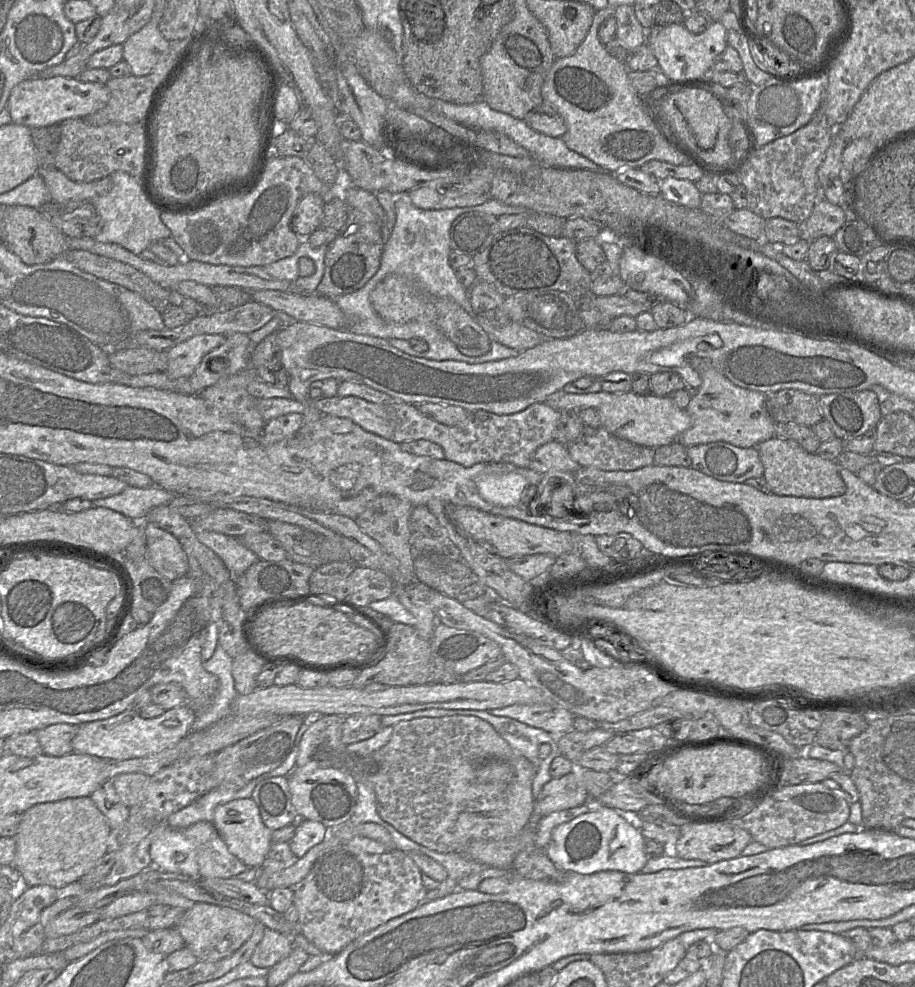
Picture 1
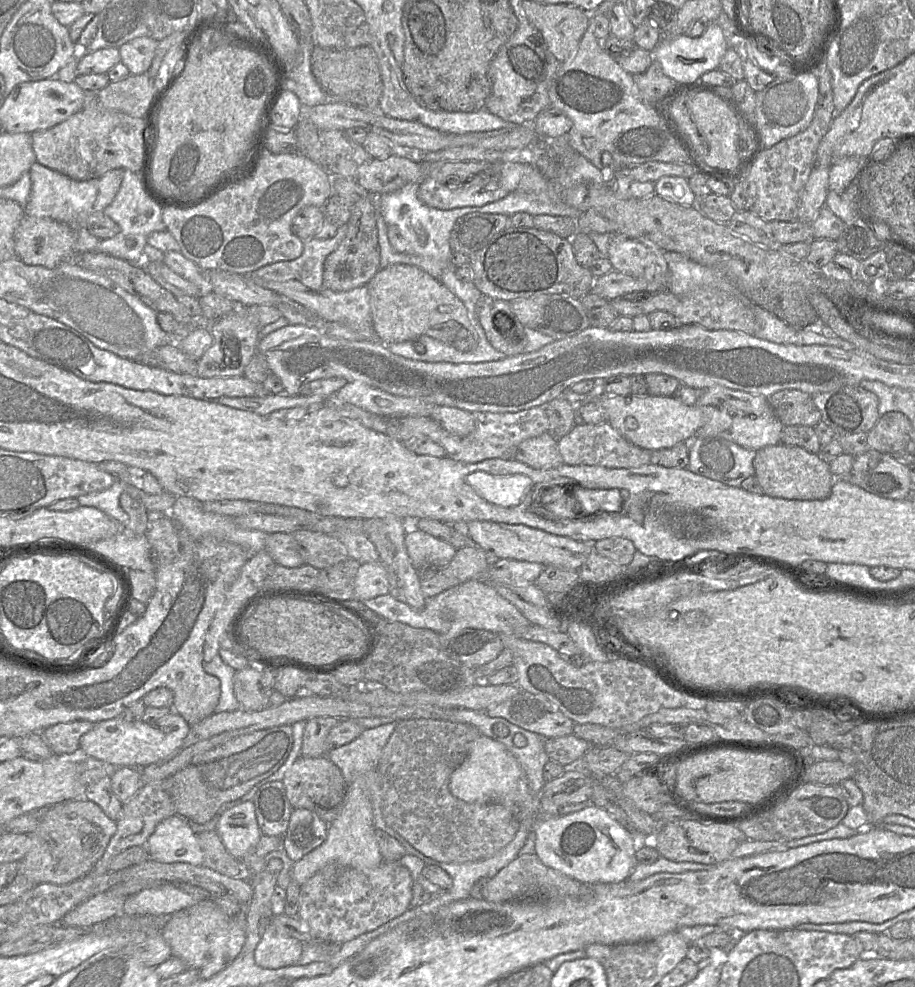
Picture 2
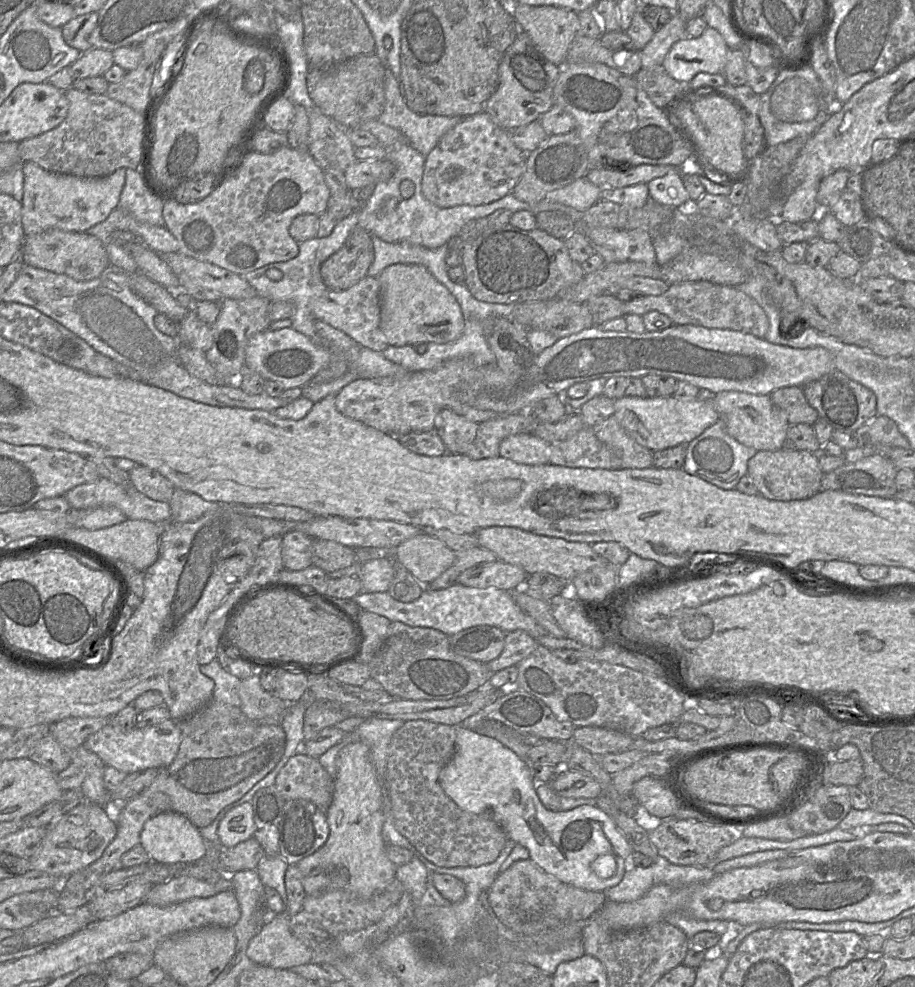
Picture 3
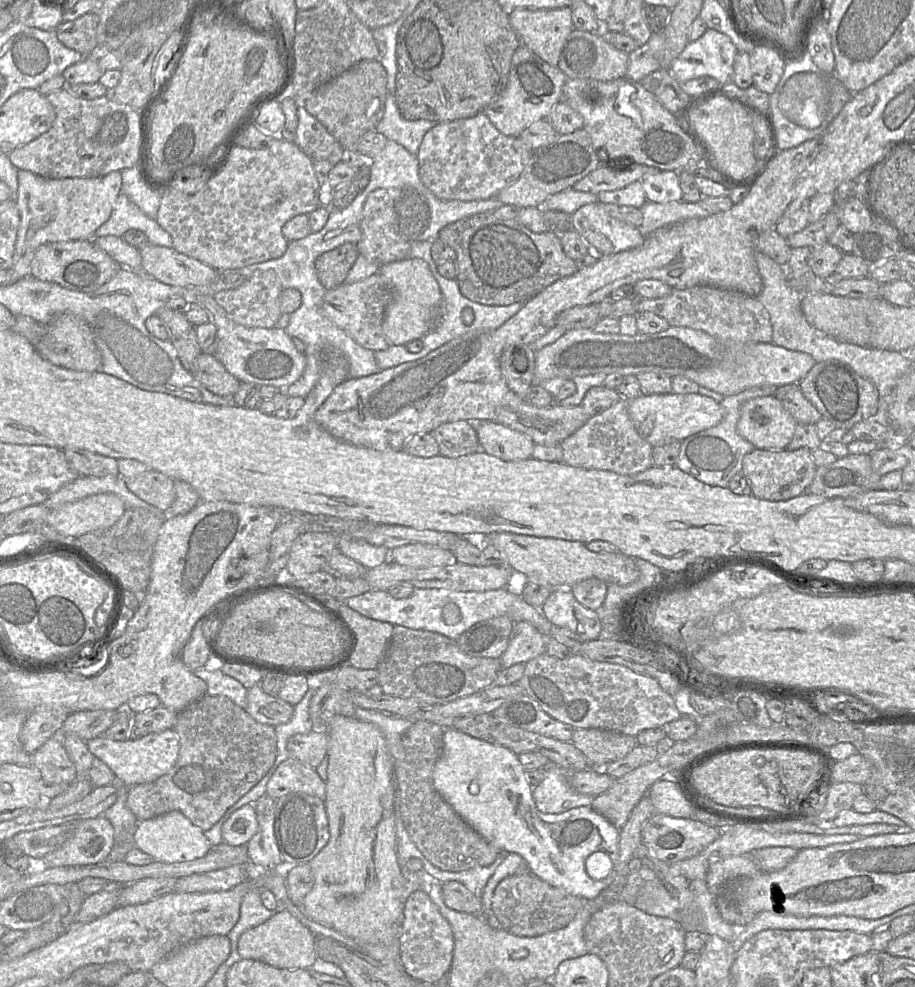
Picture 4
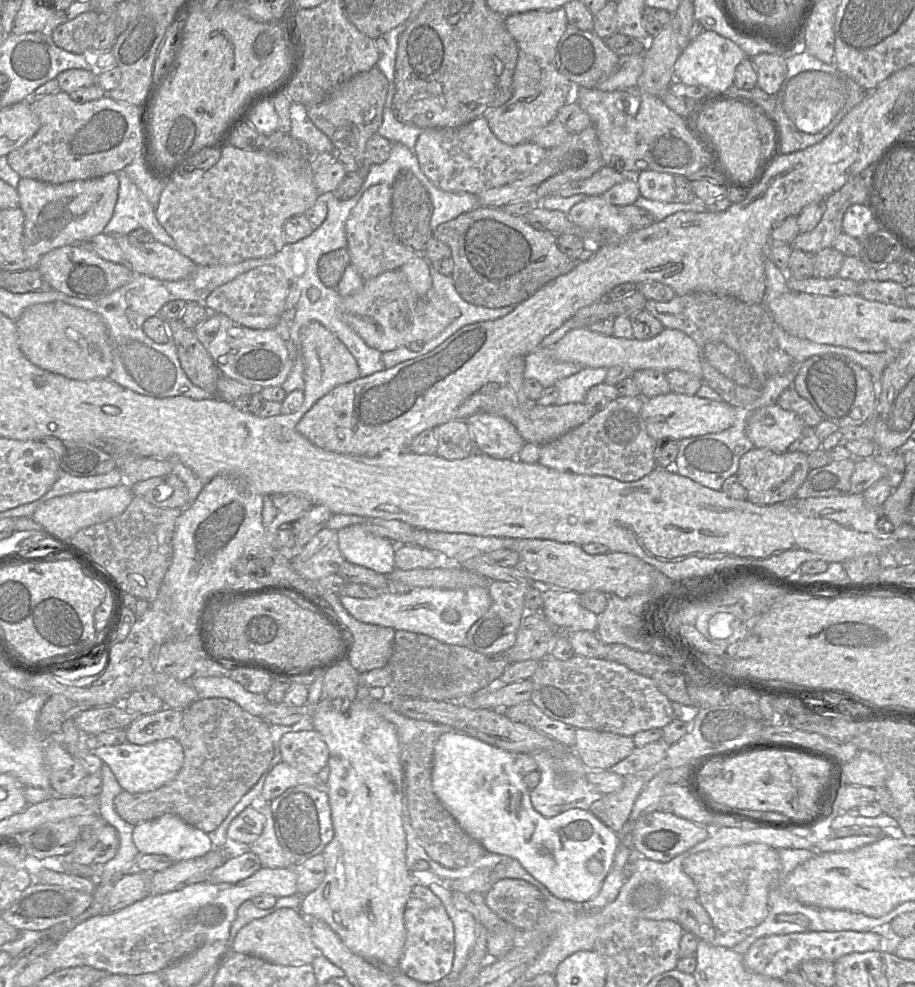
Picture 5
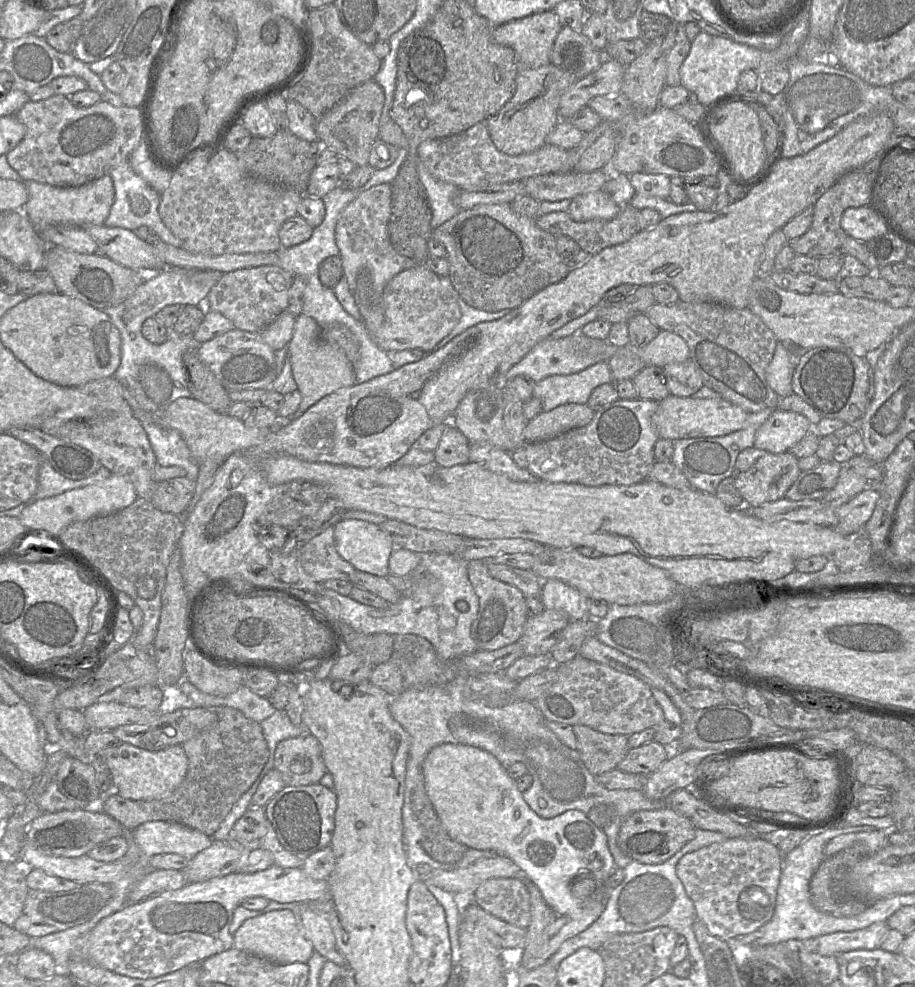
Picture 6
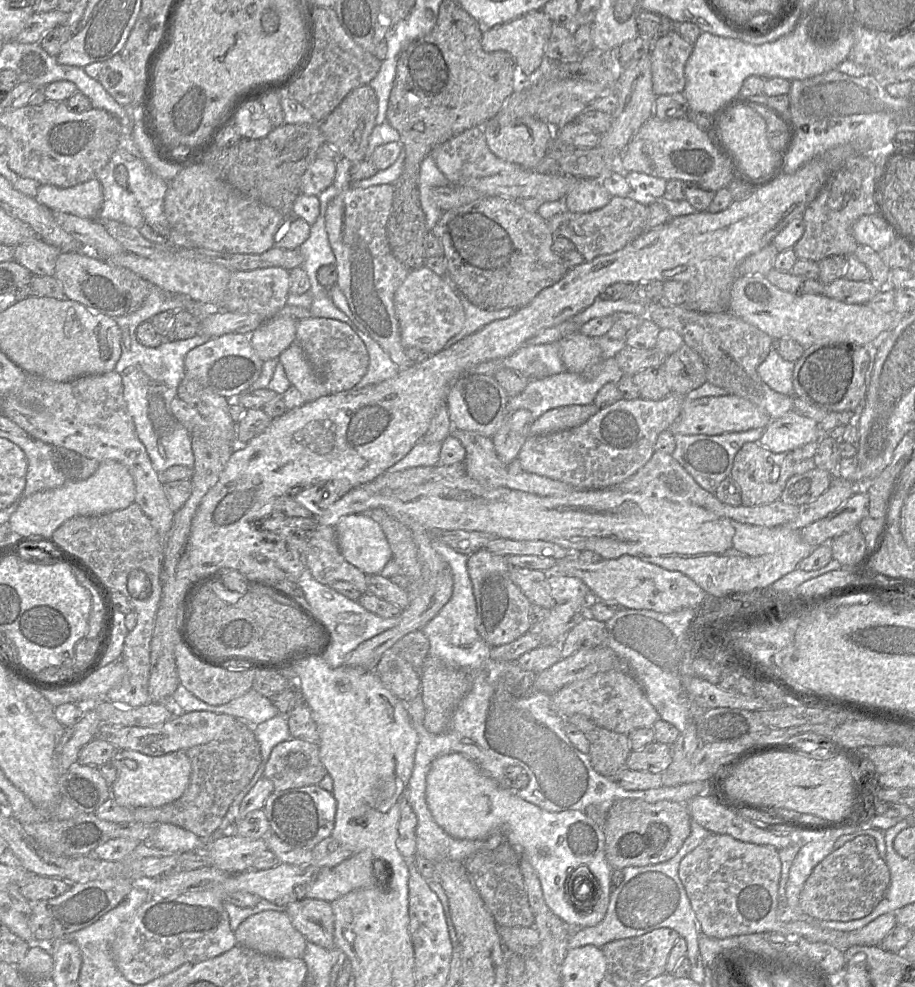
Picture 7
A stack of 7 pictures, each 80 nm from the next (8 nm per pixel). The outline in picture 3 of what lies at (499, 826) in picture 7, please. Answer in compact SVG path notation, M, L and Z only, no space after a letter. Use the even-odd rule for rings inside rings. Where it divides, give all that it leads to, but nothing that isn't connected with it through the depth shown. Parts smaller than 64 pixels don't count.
M461 725L456 727L456 739L455 739L455 752L449 762L441 769L439 773L439 784L446 793L446 795L453 800L456 805L464 811L481 814L489 813L492 818L501 826L505 831L508 840L514 841L525 847L529 851L529 859L535 862L546 873L556 877L563 883L572 885L574 887L595 891L605 892L606 890L616 886L621 882L626 873L626 860L632 854L632 849L625 836L618 829L614 821L596 805L582 805L569 811L553 812L546 809L540 802L536 793L536 784L533 778L533 768L531 765L527 765L522 759L519 758L512 750L505 747L502 743L492 737L488 737L479 734L471 729L467 729Z

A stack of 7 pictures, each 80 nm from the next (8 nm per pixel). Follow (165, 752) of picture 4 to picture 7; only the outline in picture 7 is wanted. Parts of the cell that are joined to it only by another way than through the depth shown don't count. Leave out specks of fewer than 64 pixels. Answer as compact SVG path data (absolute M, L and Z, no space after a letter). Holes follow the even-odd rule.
M116 749L110 760L116 768L117 777L110 788L110 797L121 806L135 807L160 807L179 799L185 792L191 775L191 763L185 751L179 750L161 756L148 756L128 749Z

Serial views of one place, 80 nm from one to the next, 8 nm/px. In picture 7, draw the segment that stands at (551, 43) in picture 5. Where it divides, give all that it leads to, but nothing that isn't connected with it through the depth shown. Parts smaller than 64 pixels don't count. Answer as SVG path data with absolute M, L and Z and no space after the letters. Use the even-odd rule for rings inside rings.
M531 11L505 24L485 29L481 46L485 52L506 51L514 58L519 76L531 75L544 61L552 20L542 11Z

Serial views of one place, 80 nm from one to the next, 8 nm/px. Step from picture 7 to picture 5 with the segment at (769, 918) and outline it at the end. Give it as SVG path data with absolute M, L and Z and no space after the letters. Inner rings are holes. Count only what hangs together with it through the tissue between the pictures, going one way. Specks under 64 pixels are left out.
M749 843L701 851L683 861L683 871L695 883L697 899L716 930L741 932L765 920L769 893L782 880L778 850L763 843Z

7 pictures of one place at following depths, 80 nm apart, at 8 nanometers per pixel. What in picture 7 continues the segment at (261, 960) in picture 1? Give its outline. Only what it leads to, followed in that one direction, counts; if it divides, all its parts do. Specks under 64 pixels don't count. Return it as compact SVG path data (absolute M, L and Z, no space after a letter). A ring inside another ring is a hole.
M283 910L264 911L247 918L234 935L240 946L286 959L302 959L308 943Z

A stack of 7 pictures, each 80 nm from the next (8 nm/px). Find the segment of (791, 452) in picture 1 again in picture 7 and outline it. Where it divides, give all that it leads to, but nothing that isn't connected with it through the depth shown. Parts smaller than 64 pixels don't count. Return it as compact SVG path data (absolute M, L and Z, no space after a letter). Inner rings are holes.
M758 442L743 444L734 457L729 475L740 490L741 505L760 506L779 499L786 482L793 476L794 463L790 453L773 453Z

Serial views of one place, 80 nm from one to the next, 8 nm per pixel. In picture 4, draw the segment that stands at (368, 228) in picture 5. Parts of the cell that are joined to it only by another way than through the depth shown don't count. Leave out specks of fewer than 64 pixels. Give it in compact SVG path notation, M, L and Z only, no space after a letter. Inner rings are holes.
M376 189L367 197L363 207L360 230L361 238L357 242L360 255L371 258L380 265L401 261L409 257L410 242L399 232L394 201L387 189Z

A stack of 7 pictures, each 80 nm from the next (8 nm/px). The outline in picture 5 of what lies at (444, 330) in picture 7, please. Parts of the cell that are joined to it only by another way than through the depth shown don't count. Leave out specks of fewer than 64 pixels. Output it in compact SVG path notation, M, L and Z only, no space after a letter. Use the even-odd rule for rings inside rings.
M401 270L384 272L365 280L361 289L341 299L340 315L368 346L381 353L407 347L413 342L427 342L460 316L457 305L431 289L420 297L411 288Z

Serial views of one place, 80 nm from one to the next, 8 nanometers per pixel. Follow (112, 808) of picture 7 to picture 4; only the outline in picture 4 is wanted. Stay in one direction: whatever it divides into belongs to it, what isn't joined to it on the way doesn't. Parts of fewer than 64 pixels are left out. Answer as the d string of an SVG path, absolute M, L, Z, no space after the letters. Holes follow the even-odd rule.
M205 695L177 713L174 730L180 750L174 766L158 779L128 788L126 805L138 822L179 811L203 831L211 829L242 796L270 770L277 756L275 727L253 719L226 696Z

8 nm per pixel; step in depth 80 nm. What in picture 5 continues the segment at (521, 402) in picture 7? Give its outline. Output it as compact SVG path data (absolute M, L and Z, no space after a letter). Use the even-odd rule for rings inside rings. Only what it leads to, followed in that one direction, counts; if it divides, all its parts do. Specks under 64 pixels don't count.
M582 368L577 373L558 380L554 387L558 395L554 405L583 403L588 390L605 381L608 368Z

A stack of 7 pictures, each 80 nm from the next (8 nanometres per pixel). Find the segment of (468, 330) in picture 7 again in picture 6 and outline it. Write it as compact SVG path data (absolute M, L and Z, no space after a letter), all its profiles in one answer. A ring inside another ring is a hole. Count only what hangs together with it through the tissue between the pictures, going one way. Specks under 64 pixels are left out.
M448 275L439 276L439 278L442 285L448 291L450 291L452 296L457 300L461 309L461 319L459 323L450 332L450 334L447 335L444 339L442 339L431 352L441 349L447 343L449 343L454 337L458 336L468 328L477 325L481 322L488 322L500 319L511 311L511 309L504 309L497 312L488 312L474 308L470 306L468 303L466 303L465 300L461 297L461 295L453 286L453 283Z

